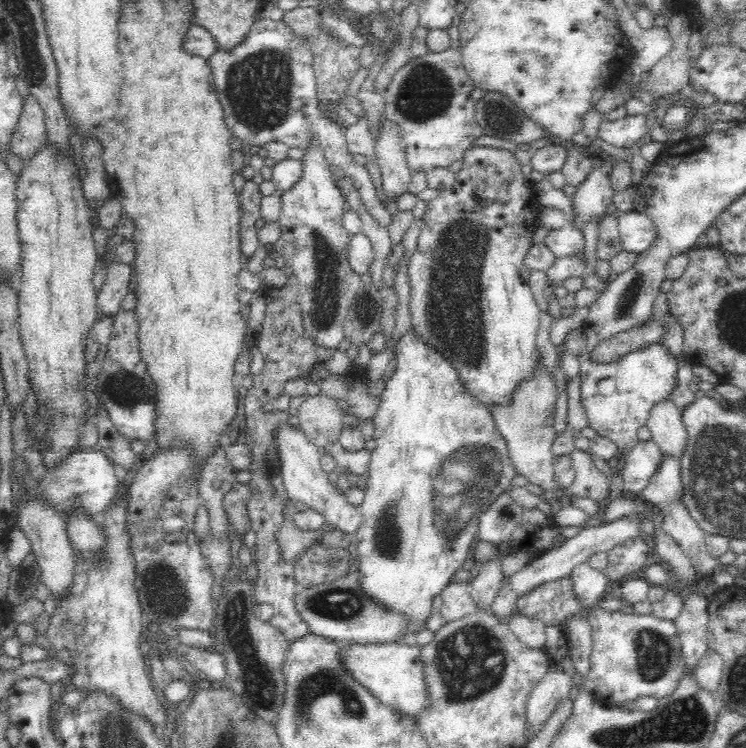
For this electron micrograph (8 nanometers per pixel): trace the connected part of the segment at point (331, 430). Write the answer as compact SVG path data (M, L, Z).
M318 393L305 395L297 410L299 427L317 447L322 448L340 436L345 414L337 400Z

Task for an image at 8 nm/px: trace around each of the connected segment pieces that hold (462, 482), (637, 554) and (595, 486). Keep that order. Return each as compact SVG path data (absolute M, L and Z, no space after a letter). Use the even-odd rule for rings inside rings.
M410 328L408 334L402 336L398 342L396 353L396 370L394 374L385 382L385 388L381 392L382 402L372 418L374 423L375 448L372 450L369 460L369 470L366 472L365 497L360 506L362 522L359 529L354 532L358 542L354 546L357 554L360 555L360 568L358 568L359 582L363 594L377 606L392 612L394 615L405 620L404 641L412 642L413 637L426 629L428 618L434 614L432 604L434 598L441 595L442 590L450 583L450 578L454 576L457 570L462 569L464 562L467 561L470 544L474 536L478 534L478 524L480 524L480 514L484 514L492 501L500 498L501 494L507 492L512 484L512 478L516 474L516 467L508 456L508 445L503 434L496 426L496 421L492 412L483 404L480 404L471 394L468 394L462 386L458 373L454 367L448 363L436 350L432 350L427 344L424 344Z
M642 534L628 538L614 546L606 555L605 573L607 580L613 584L636 575L646 564L650 541Z
M575 449L569 457L575 470L575 479L569 487L564 488L564 493L590 498L597 503L606 500L610 494L610 483L608 483L610 479L605 475L602 476L591 454L588 451Z

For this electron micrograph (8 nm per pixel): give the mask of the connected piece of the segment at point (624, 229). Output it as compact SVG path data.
M633 211L620 215L618 227L623 249L628 252L640 254L656 236L654 223L648 217Z

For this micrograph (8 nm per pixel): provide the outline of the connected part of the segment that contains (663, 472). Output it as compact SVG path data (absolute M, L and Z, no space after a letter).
M664 454L660 470L654 474L650 484L642 490L640 498L651 503L656 511L664 514L662 529L668 531L680 543L680 547L690 556L692 565L702 579L709 579L714 572L723 567L722 563L715 556L710 555L708 551L705 541L707 532L700 527L700 523L692 517L692 513L687 510L684 501L682 501L684 498L684 483L682 483L680 461L677 458L670 458Z

